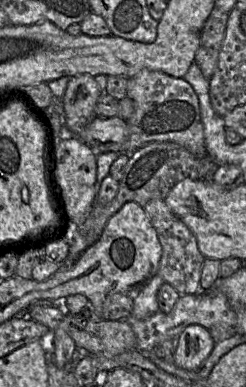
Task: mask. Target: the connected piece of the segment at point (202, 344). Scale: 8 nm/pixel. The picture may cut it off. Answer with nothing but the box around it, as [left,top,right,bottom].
[174,324,214,371]

